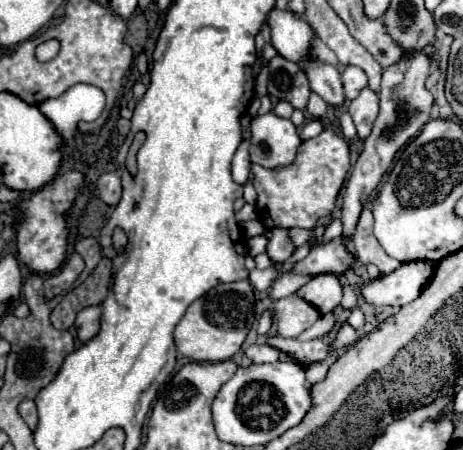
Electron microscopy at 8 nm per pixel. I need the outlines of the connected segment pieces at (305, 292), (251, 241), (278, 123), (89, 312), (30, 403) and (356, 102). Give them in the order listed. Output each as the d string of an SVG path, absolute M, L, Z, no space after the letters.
M318 274L308 280L308 284L304 284L304 288L296 292L296 296L322 312L330 312L340 304L342 288L344 286L340 284L340 278L336 274Z
M263 234L249 238L246 243L247 254L250 254L250 256L257 256L266 251L267 244L268 238Z
M274 112L268 114L252 114L250 122L250 160L264 166L264 168L278 168L288 166L296 150L300 146L300 138L296 126L276 116Z
M88 306L80 310L76 316L76 328L82 342L92 340L92 336L96 336L96 332L100 330L100 306Z
M24 400L24 402L18 406L18 410L20 410L20 416L24 418L24 422L28 424L28 428L34 432L34 428L38 426L38 414L36 414L36 404L34 404L34 400Z
M364 88L348 106L348 112L356 124L356 130L358 130L358 138L364 140L370 130L372 130L372 124L376 120L376 114L378 114L378 94L372 92L370 88Z

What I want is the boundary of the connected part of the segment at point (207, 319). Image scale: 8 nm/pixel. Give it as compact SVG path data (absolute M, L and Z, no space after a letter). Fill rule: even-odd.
M248 280L218 284L198 300L194 300L174 330L174 342L180 356L194 362L222 362L232 358L254 322L254 290Z

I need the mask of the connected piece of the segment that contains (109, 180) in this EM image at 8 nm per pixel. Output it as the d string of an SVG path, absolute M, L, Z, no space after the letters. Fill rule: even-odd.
M106 172L98 178L98 192L102 202L106 202L108 206L116 206L120 202L122 196L122 184L120 184L120 176L114 172Z

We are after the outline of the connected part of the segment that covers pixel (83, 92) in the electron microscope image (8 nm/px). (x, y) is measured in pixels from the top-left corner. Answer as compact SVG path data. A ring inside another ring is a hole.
M76 84L60 98L44 100L38 108L46 118L50 118L64 142L68 142L74 136L80 120L92 122L100 116L104 110L104 92L90 84Z

